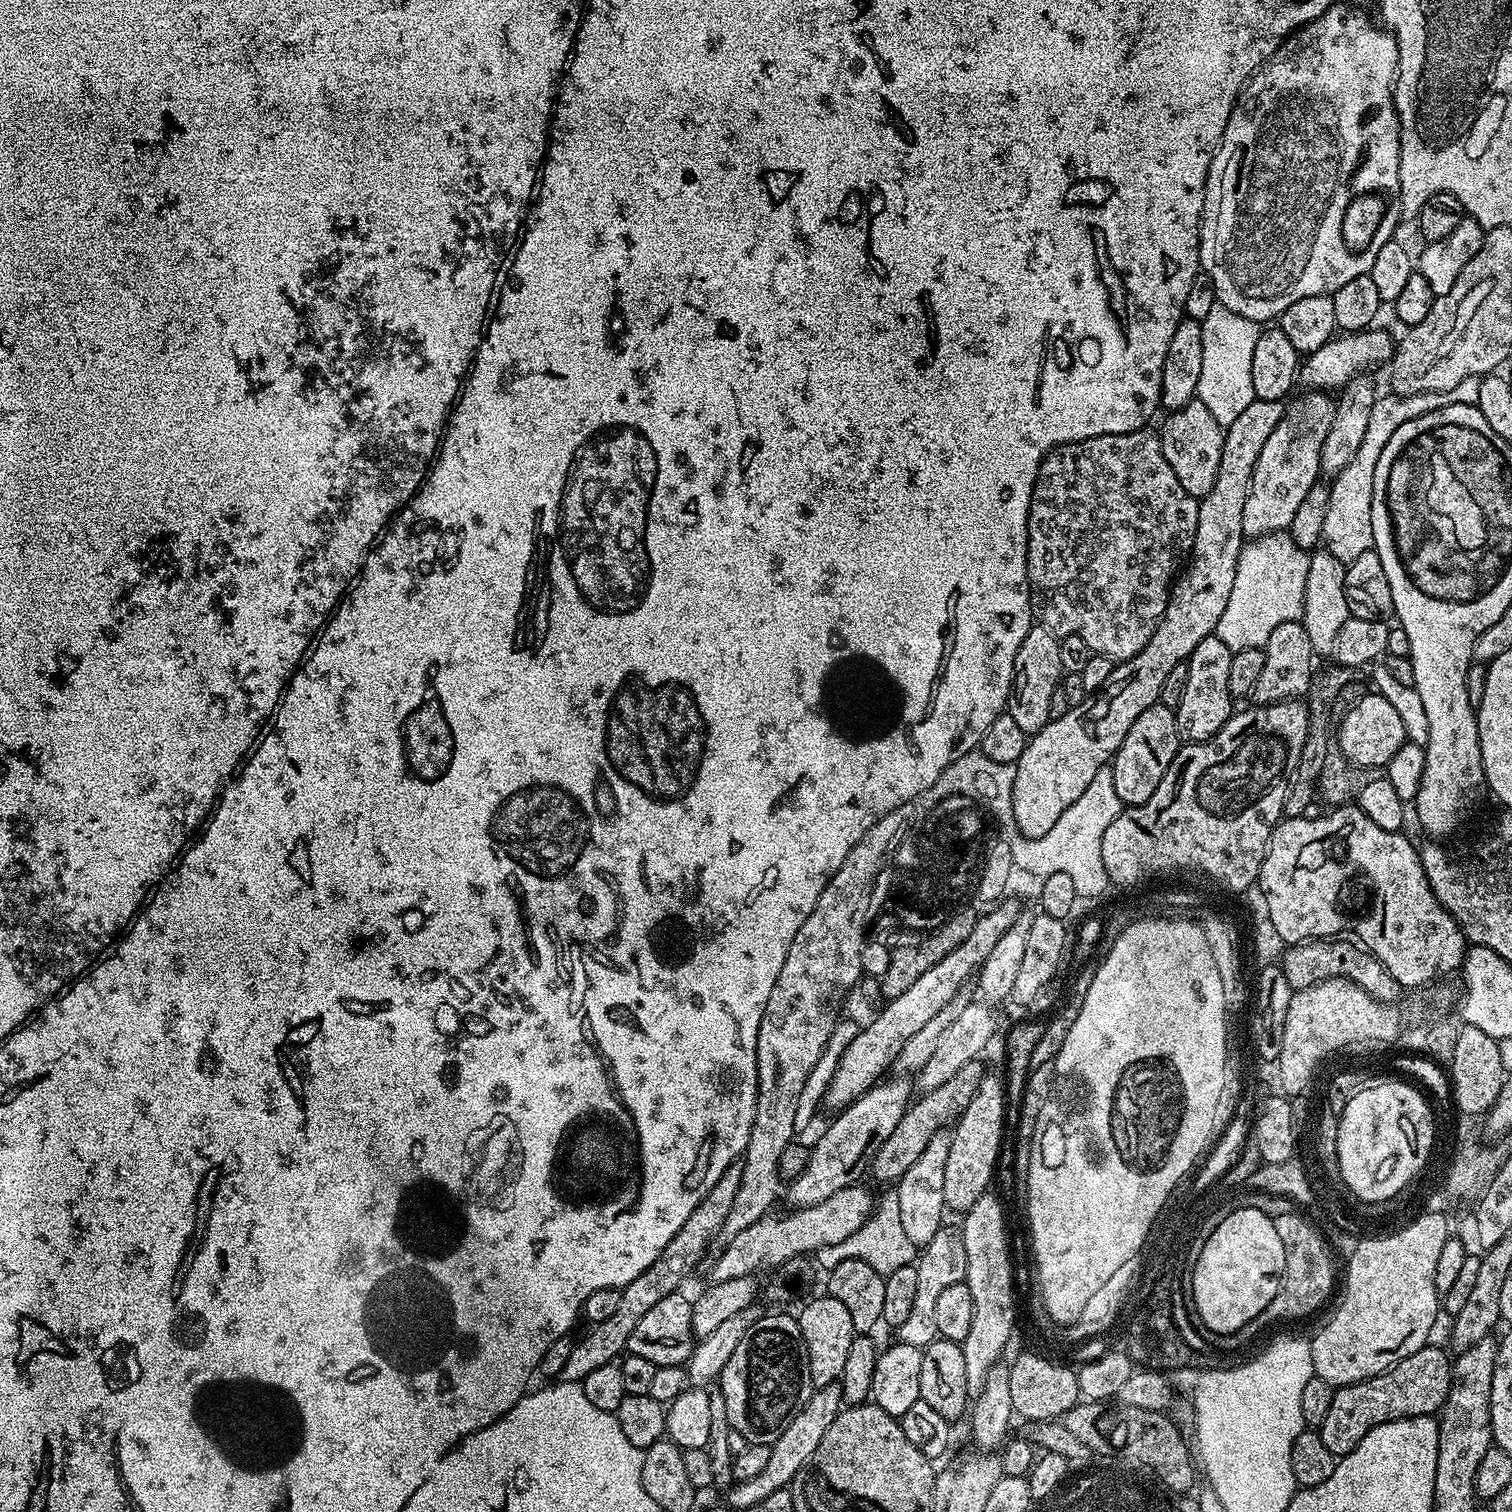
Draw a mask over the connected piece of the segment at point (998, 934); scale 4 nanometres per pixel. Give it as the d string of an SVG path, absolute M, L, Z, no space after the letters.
M1001 899L995 907L985 911L988 912L985 916L983 913L977 919L974 930L970 930L970 938L966 938L962 946L950 950L950 954L946 954L942 962L937 962L930 970L926 970L926 974L922 974L922 978L918 978L918 982L914 982L910 990L898 994L898 998L887 1001L883 1005L884 1012L878 1013L868 1025L865 1023L854 1038L854 1042L846 1046L846 1054L842 1054L842 1062L838 1062L834 1078L830 1078L830 1086L822 1101L823 1107L843 1110L853 1100L857 1100L859 1096L880 1083L885 1073L891 1069L902 1046L906 1046L906 1042L910 1042L910 1037L918 1034L918 1030L922 1030L922 1026L926 1026L926 1022L930 1022L930 1018L934 1018L938 1010L942 1010L957 999L956 991L963 986L964 979L971 972L973 975L978 966L984 963L998 940L1002 938L1003 932L1013 926L1021 911L1022 904L1018 901Z

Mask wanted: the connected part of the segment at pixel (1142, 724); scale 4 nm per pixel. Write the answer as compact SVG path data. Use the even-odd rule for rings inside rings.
M1157 703L1150 710L1142 710L1130 726L1130 734L1122 738L1122 746L1110 761L1114 774L1114 790L1118 790L1118 798L1126 805L1141 804L1158 790L1158 782L1166 774L1170 762L1174 762L1177 752L1182 747L1182 737L1176 725L1176 713L1165 704Z

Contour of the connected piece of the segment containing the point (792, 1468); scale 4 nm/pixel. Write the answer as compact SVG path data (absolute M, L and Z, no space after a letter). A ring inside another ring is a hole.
M840 1383L815 1389L812 1397L806 1402L806 1406L802 1406L802 1410L798 1410L798 1414L794 1414L790 1426L786 1426L786 1430L782 1430L782 1434L771 1444L770 1462L766 1462L762 1474L749 1480L733 1483L732 1487L727 1489L726 1503L729 1509L746 1510L750 1506L758 1506L758 1502L762 1502L762 1498L770 1498L770 1494L788 1488L798 1474L798 1470L802 1470L802 1466L806 1466L806 1462L810 1462L810 1454L814 1454L814 1450L818 1450L818 1442L822 1442L822 1437L826 1435L826 1430L830 1430L834 1418L838 1418L843 1404L844 1395Z

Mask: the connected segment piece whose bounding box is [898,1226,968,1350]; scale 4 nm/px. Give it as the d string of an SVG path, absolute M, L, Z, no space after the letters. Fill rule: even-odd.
M948 1226L940 1227L934 1238L922 1248L915 1265L918 1270L918 1287L916 1297L914 1297L914 1310L910 1310L906 1322L902 1322L898 1330L898 1340L901 1344L909 1344L923 1350L927 1344L938 1339L936 1299L948 1287L965 1283L968 1275L963 1235L959 1231L951 1232Z

